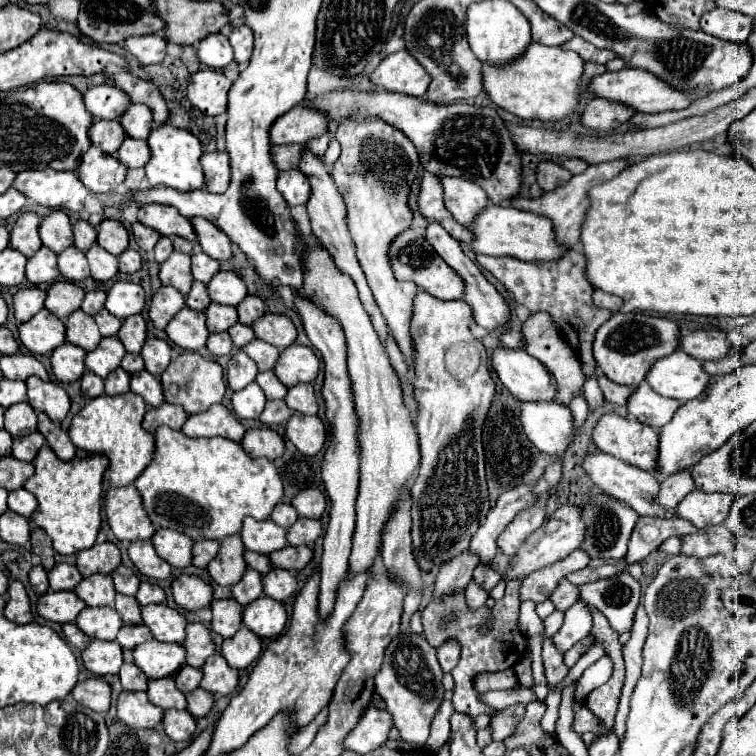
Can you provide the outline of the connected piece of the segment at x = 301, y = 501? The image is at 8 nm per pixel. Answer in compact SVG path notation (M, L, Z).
M305 488L291 500L297 514L305 518L321 518L319 514L325 512L325 504L325 496L319 492L319 488Z

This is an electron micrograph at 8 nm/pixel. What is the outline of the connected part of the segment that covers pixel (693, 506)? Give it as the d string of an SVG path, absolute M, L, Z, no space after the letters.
M701 490L689 492L677 506L677 514L693 524L721 524L731 510L731 504L735 498L731 494L715 492L715 494L703 494Z

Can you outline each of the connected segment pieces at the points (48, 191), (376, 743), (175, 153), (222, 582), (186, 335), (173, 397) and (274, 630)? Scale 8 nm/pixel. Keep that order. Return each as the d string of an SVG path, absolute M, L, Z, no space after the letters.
M51 168L25 170L23 174L17 174L13 188L25 194L33 204L65 208L69 212L81 212L89 194L75 172L57 172Z
M367 708L367 714L357 722L357 726L345 738L345 750L353 750L357 754L367 754L389 740L389 732L393 728L391 712Z
M171 124L165 126L155 126L151 130L151 136L147 138L147 144L151 148L151 160L145 164L145 174L151 186L171 186L179 192L191 192L191 190L201 190L205 186L205 174L201 168L201 142L187 130L175 128Z
M239 534L231 538L223 538L219 548L219 554L209 562L207 572L219 586L233 586L241 580L247 564L243 560L245 546L239 538Z
M183 308L179 314L173 316L173 320L165 328L171 342L175 342L183 350L201 350L205 348L205 340L209 336L205 328L205 314Z
M183 352L177 358L173 358L169 368L161 374L161 384L163 384L165 402L183 406L187 414L205 412L211 404L221 402L227 388L223 378L223 368L215 360L203 358L199 352Z
M261 596L243 608L243 624L261 638L275 638L287 624L287 612L283 604Z

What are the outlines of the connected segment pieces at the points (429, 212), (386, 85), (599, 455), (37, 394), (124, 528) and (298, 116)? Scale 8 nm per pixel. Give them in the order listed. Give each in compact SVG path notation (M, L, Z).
M423 172L421 192L419 192L419 208L425 218L437 220L453 238L457 238L459 242L471 244L469 230L465 226L461 226L459 222L455 222L455 218L451 218L451 214L445 208L441 178L431 172Z
M399 50L387 56L375 68L371 80L377 88L419 98L427 92L427 86L431 84L431 76L427 74L427 70L423 70L423 66L419 66L407 50Z
M595 452L595 454L589 454L585 460L583 460L583 468L585 472L589 474L589 478L593 480L595 486L599 486L601 490L605 490L609 496L615 496L617 500L621 500L623 504L631 506L639 516L663 516L663 518L677 518L675 510L663 510L659 506L659 502L655 502L657 494L659 494L659 482L653 474L645 472L645 470L639 470L623 460L617 460L605 452Z
M31 376L27 382L27 402L35 412L45 412L55 424L59 424L69 412L69 396L67 392L53 384L43 382L37 376Z
M133 484L125 488L111 486L107 490L105 514L117 540L149 540L155 532L149 516L143 510L141 496Z
M295 106L271 126L273 144L307 144L329 132L329 118L317 108Z

